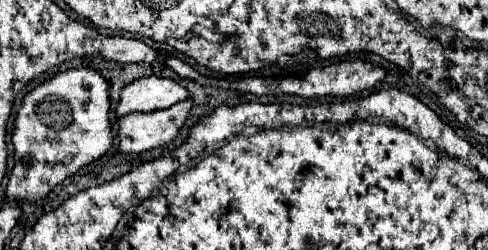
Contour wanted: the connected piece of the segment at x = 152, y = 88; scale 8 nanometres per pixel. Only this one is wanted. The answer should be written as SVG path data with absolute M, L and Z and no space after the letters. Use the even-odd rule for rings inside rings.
M148 75L140 77L132 83L128 83L120 93L120 103L116 109L116 115L128 115L134 111L156 111L156 109L168 109L178 101L188 99L188 91L178 85L172 79Z

